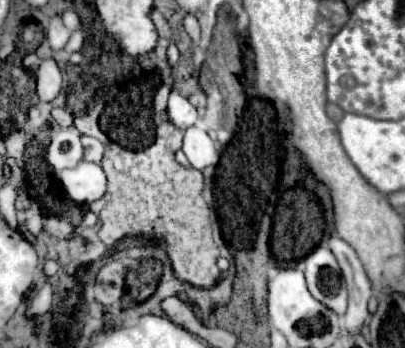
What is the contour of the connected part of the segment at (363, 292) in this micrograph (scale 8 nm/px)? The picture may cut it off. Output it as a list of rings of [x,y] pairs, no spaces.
[[[330,236],[328,240],[328,248],[332,250],[332,254],[336,256],[340,268],[342,268],[342,276],[348,284],[348,294],[350,294],[350,308],[346,312],[346,316],[352,316],[352,326],[348,328],[350,332],[356,332],[362,328],[364,324],[364,316],[368,316],[368,300],[374,292],[372,282],[358,258],[358,254],[352,250],[352,246],[348,246],[344,240]]]

